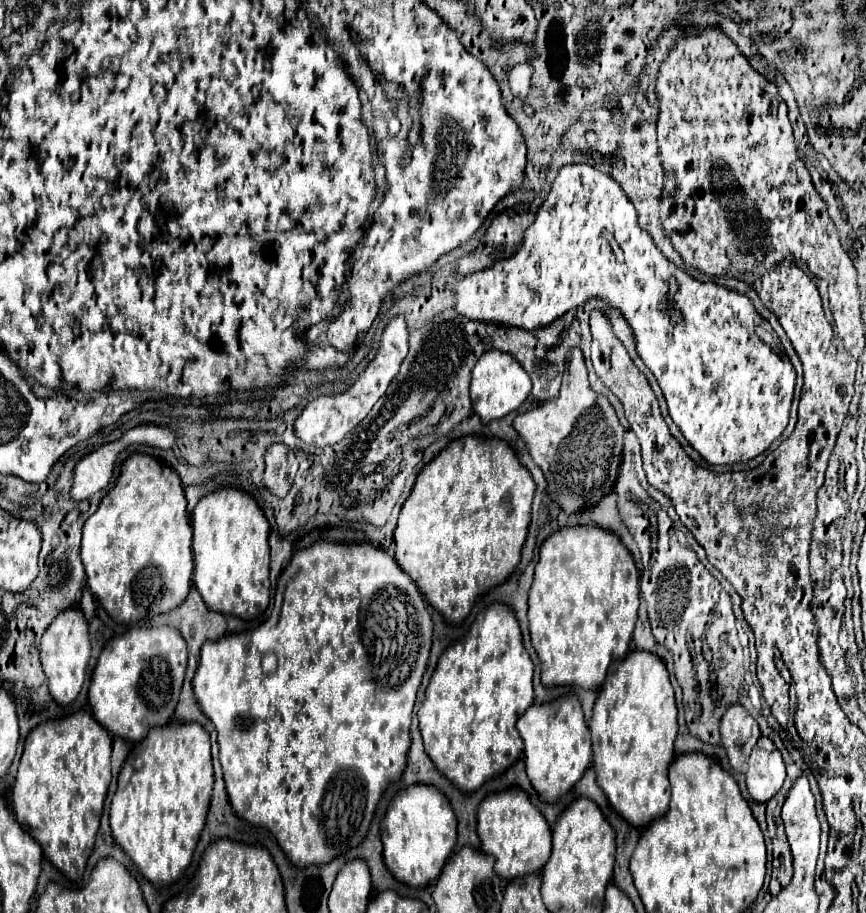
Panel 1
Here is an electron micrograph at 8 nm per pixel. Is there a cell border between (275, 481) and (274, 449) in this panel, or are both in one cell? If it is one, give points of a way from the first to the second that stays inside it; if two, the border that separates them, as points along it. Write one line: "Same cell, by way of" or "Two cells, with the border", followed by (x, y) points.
Same cell, by way of (272, 466)

